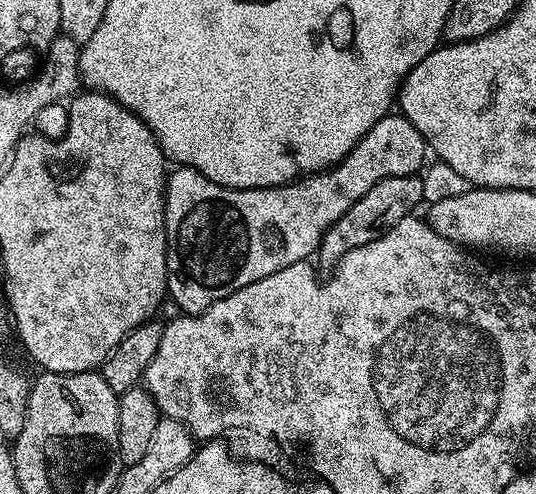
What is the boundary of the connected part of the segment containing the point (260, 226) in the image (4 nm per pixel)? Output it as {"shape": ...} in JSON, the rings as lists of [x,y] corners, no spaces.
{"shape":[[[391,112],[381,118],[338,165],[320,174],[307,174],[284,186],[233,190],[208,180],[191,166],[171,169],[166,179],[166,288],[169,301],[180,304],[182,314],[199,314],[216,304],[216,300],[224,300],[224,296],[236,292],[236,288],[264,280],[264,276],[272,276],[272,272],[280,272],[280,268],[288,268],[288,264],[307,261],[317,251],[328,228],[332,228],[332,224],[336,224],[336,220],[340,220],[340,216],[344,216],[372,184],[380,184],[380,180],[388,180],[388,176],[418,174],[427,161],[426,154],[428,158],[424,136],[420,136],[401,113]]]}

